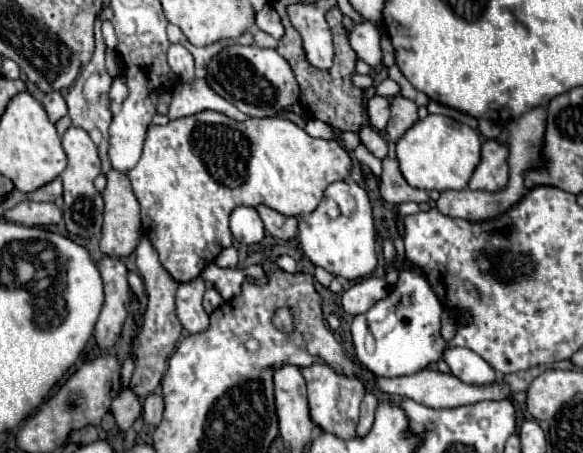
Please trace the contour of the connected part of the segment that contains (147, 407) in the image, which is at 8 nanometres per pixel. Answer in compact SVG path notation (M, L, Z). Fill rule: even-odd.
M149 394L143 402L143 420L149 426L157 426L163 416L163 396L161 394Z

